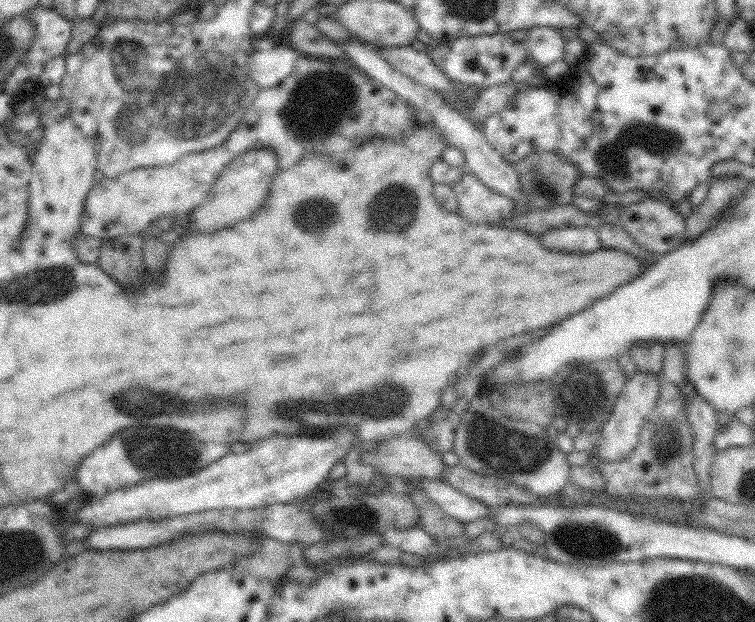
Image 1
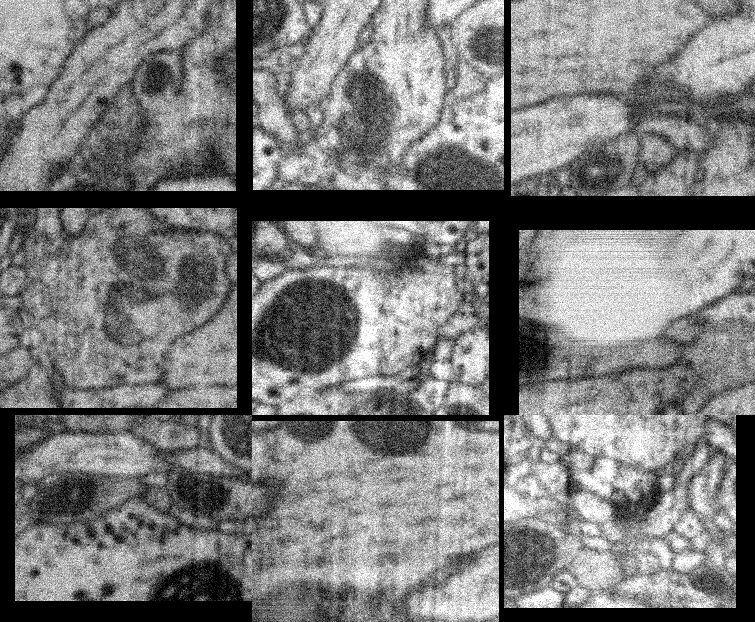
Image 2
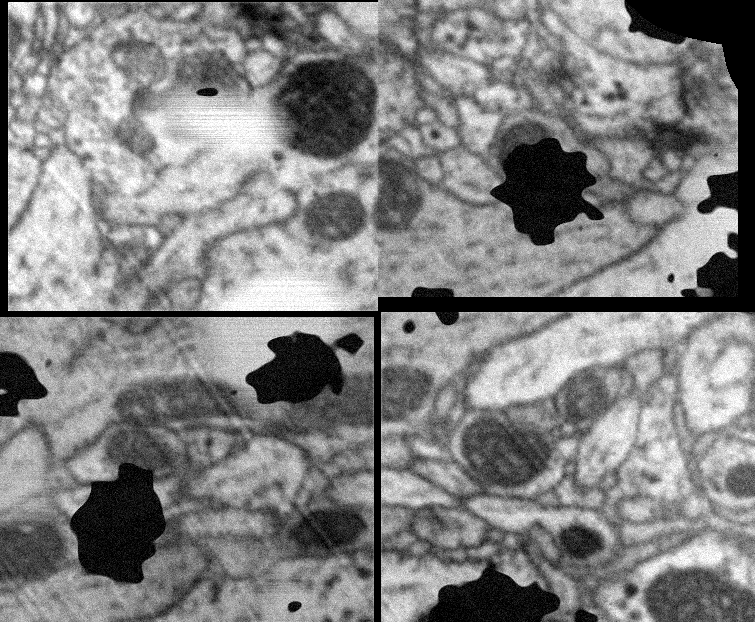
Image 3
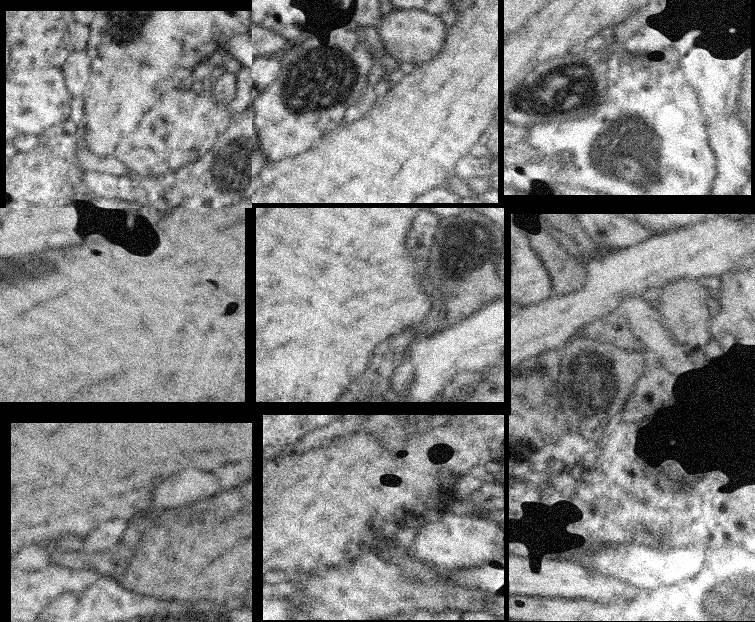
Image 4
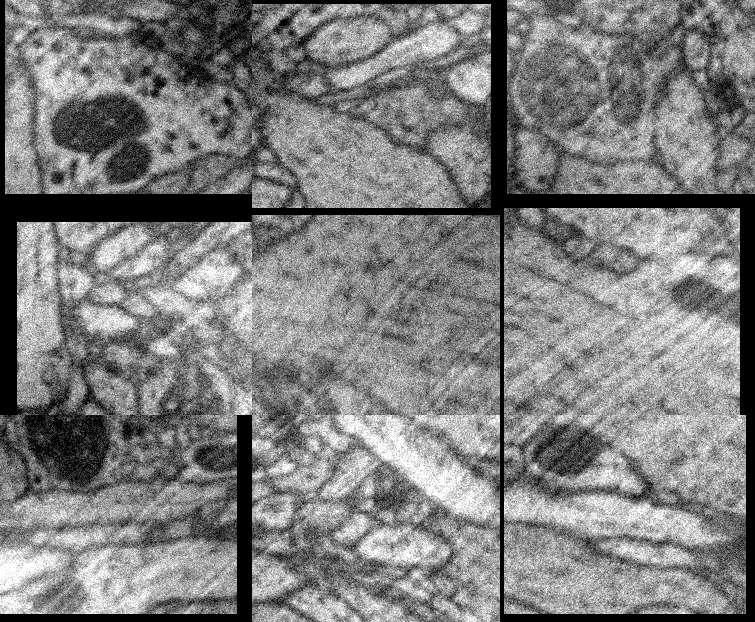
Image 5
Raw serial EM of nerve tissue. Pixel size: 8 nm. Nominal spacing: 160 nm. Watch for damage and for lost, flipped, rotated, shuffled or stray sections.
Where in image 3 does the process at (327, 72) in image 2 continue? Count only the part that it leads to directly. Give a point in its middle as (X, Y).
(610, 440)

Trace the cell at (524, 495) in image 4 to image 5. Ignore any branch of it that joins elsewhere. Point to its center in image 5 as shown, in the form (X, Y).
(306, 479)

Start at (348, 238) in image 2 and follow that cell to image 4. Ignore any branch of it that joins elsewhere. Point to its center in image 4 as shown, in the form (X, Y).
(415, 37)

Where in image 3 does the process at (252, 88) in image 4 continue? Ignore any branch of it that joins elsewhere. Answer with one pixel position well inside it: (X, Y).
(259, 68)

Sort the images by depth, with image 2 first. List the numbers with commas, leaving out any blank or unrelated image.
2, 3, 1, 5, 4

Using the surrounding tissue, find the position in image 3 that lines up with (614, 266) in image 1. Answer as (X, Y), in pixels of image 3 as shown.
(597, 249)

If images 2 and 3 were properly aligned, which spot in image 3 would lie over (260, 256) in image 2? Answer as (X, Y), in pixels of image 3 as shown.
(271, 36)

